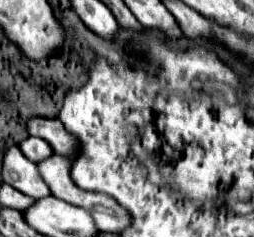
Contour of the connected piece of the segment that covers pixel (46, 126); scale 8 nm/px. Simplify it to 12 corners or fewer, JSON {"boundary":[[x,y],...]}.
{"boundary":[[29,117],[29,135],[45,139],[53,153],[73,149],[73,137],[55,119]]}

